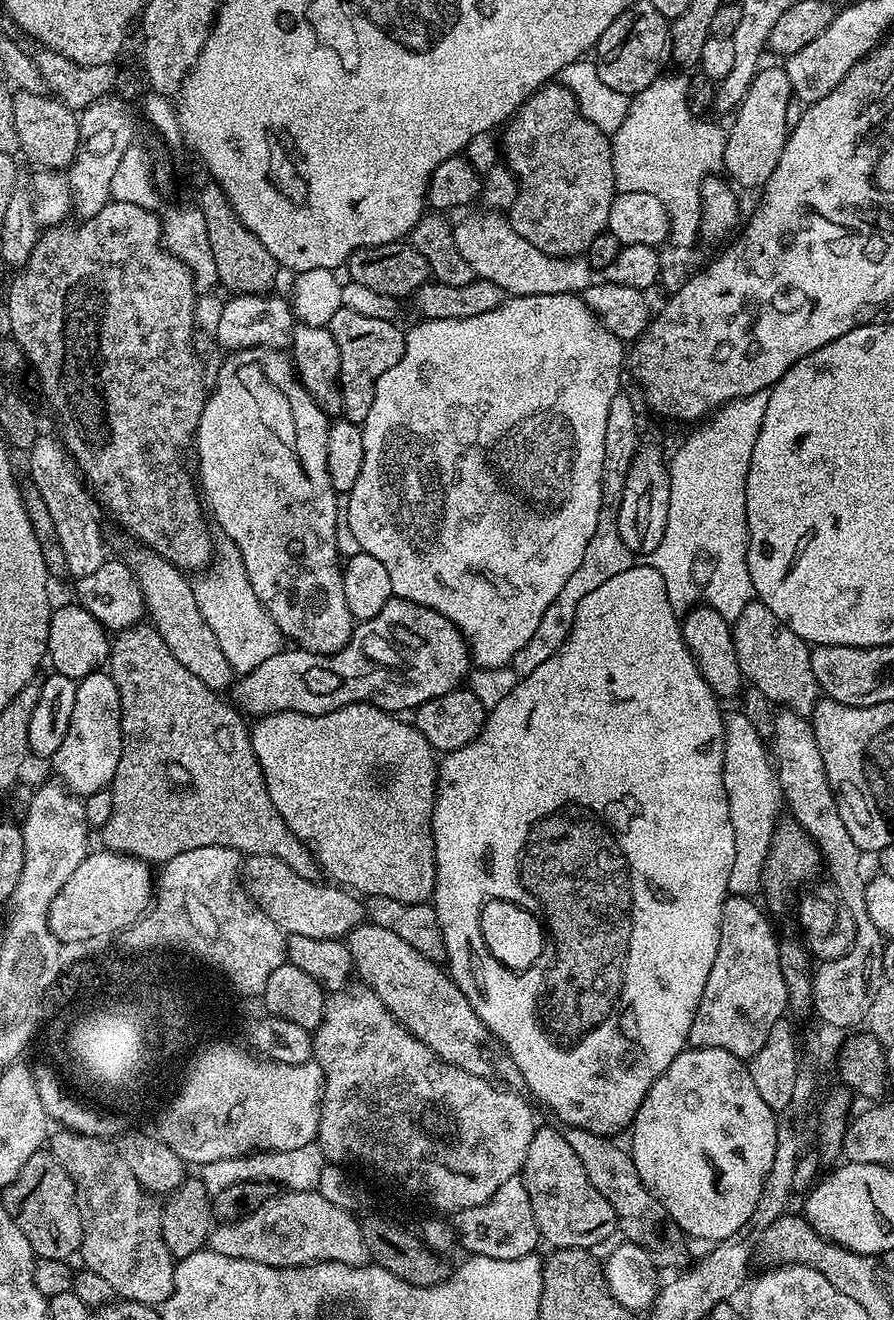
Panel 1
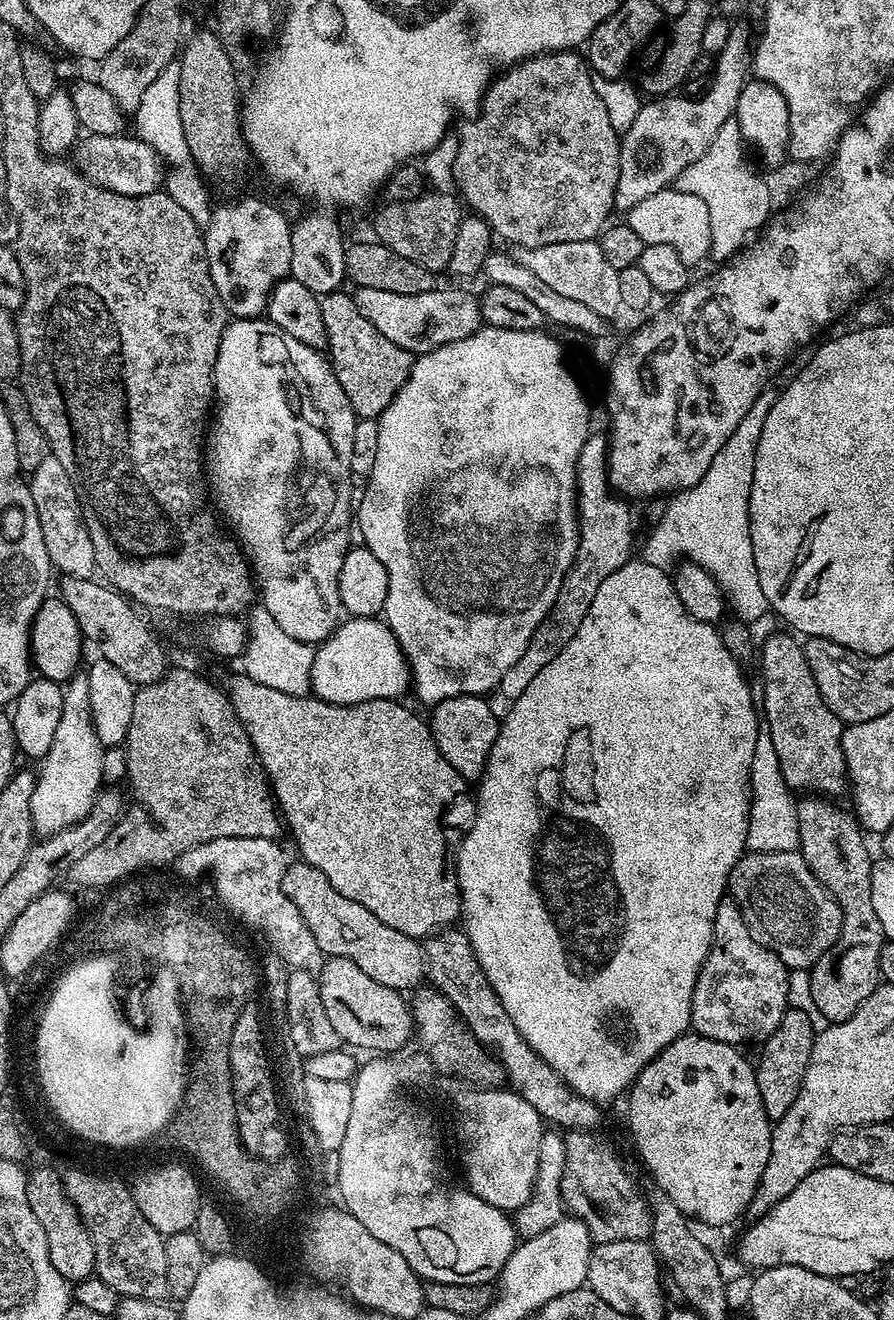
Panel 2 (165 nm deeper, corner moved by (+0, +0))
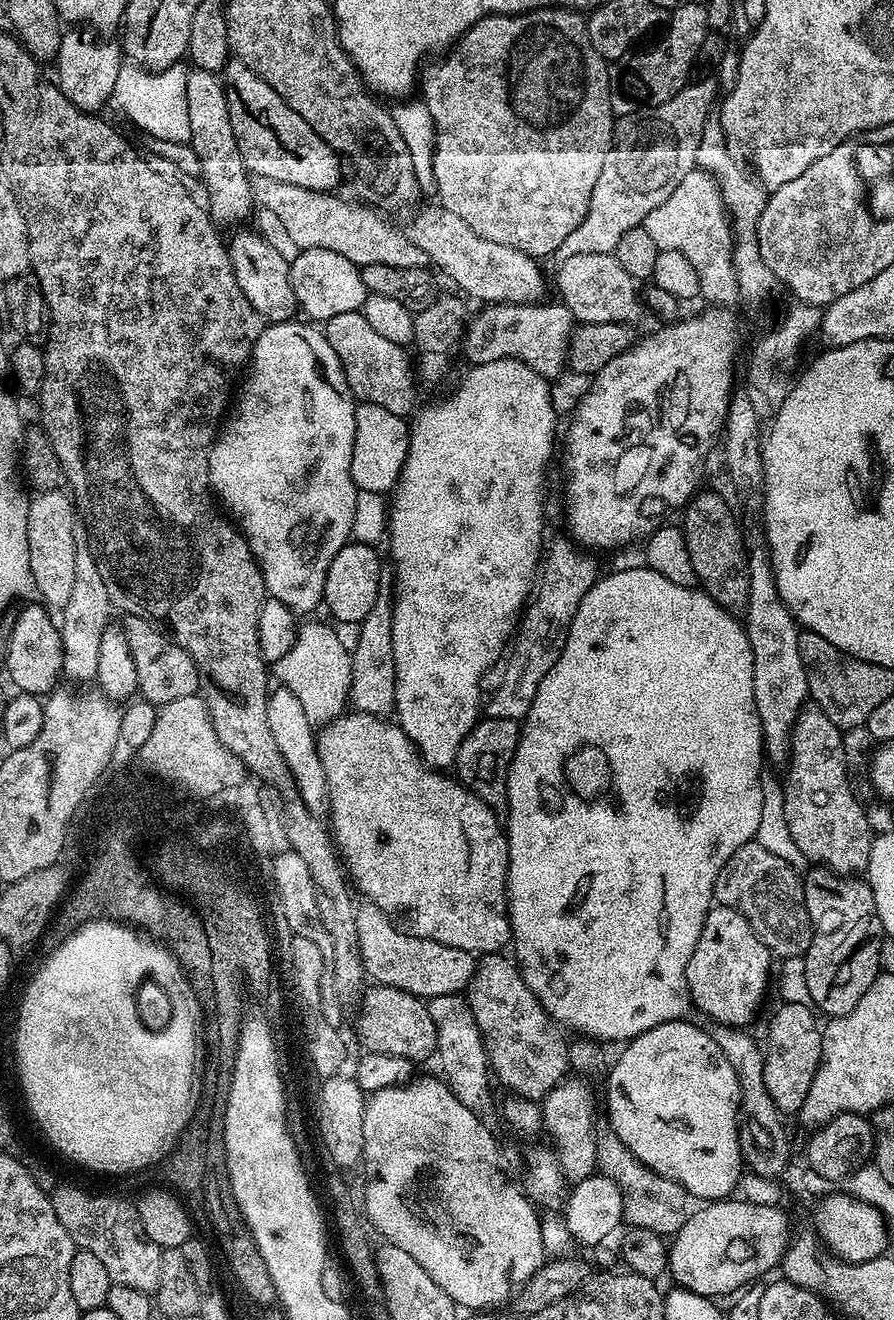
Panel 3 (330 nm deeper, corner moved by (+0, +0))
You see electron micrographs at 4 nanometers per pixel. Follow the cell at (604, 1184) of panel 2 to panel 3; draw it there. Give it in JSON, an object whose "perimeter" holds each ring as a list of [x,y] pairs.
{"perimeter":[[[611,1130],[602,1131],[596,1137],[596,1162],[599,1171],[615,1181],[620,1187],[624,1199],[625,1225],[633,1228],[652,1230],[663,1238],[675,1236],[680,1227],[688,1221],[690,1215],[690,1197],[678,1182],[670,1182],[670,1178],[656,1175],[651,1168],[647,1168],[626,1145],[616,1137]]]}

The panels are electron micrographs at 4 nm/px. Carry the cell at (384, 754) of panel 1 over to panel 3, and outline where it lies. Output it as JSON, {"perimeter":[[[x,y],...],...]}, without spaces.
{"perimeter":[[[355,710],[341,711],[340,715],[332,717],[315,733],[318,758],[325,768],[326,786],[328,787],[327,819],[330,822],[330,836],[342,857],[343,867],[350,877],[351,883],[364,895],[367,903],[378,906],[387,916],[405,920],[407,931],[414,936],[421,936],[434,942],[442,942],[442,946],[454,946],[458,950],[466,950],[473,954],[496,954],[505,943],[509,943],[512,927],[508,921],[508,901],[506,889],[508,886],[508,838],[502,827],[501,817],[481,796],[477,796],[471,788],[465,786],[459,779],[451,780],[448,774],[433,770],[424,763],[420,752],[412,739],[400,728],[395,719],[375,716],[369,712]]]}

